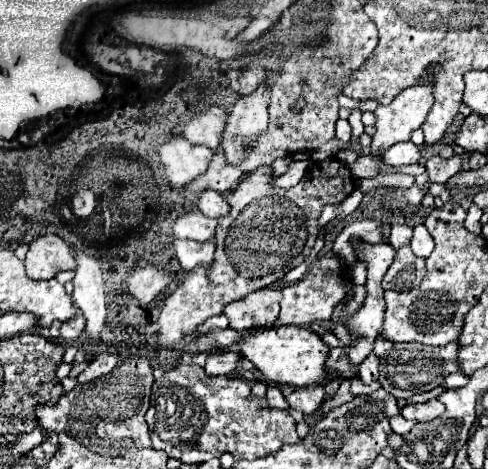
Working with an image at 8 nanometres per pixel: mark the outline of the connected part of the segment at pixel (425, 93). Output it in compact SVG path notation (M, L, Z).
M428 66L426 70L426 78L424 82L416 84L416 86L410 86L408 90L400 92L390 104L386 106L378 106L374 110L376 114L376 134L372 138L372 154L382 154L386 152L392 144L396 142L404 142L404 140L410 140L410 132L420 128L434 104L434 74L438 72L438 66Z

